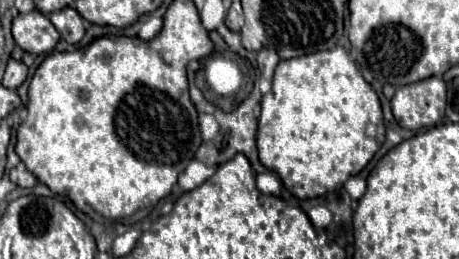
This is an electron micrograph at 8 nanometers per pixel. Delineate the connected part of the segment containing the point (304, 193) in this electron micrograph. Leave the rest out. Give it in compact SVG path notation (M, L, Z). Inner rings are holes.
M334 47L334 49L328 49L328 51L316 51L316 53L310 53L310 55L302 55L302 57L294 57L294 59L286 59L286 61L280 61L278 67L276 67L276 73L274 73L274 83L272 83L272 91L266 93L262 97L262 115L258 119L258 151L260 151L260 161L264 167L276 171L284 183L284 187L298 199L312 199L312 197L320 197L328 191L334 191L338 187L344 185L344 181L356 173L360 173L368 161L374 157L374 153L380 149L382 141L384 141L384 125L382 125L382 107L380 107L380 99L376 95L376 91L372 89L370 83L364 81L364 77L360 75L360 69L356 67L356 63L350 59L350 55L346 53L344 47ZM372 123L378 127L378 135L376 137L368 137L366 135L366 125Z

